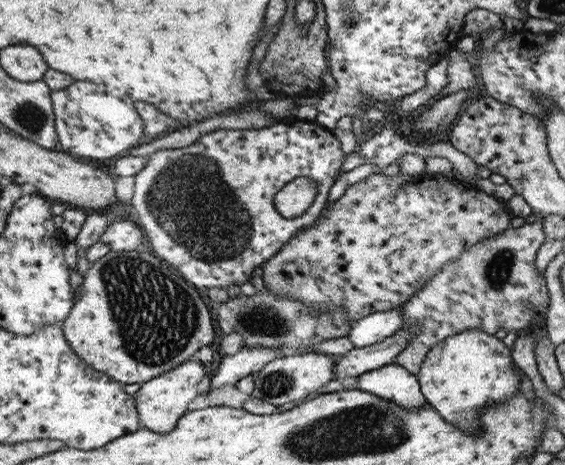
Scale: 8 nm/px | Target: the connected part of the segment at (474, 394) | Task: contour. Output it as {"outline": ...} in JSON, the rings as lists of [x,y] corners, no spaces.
{"outline":[[[466,330],[435,344],[426,353],[416,376],[427,404],[436,408],[448,424],[476,434],[482,428],[480,410],[488,404],[502,404],[520,393],[520,382],[526,377],[512,364],[511,351],[502,340],[484,330]]]}

